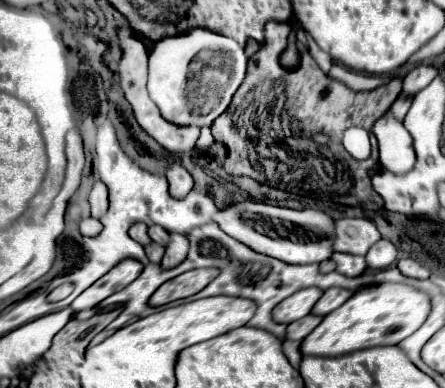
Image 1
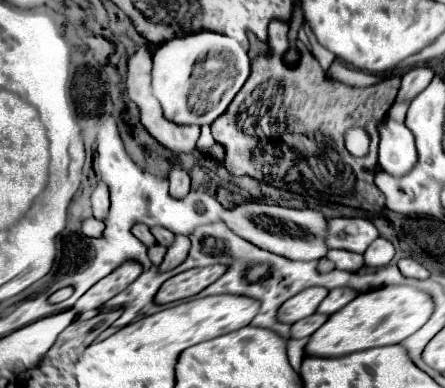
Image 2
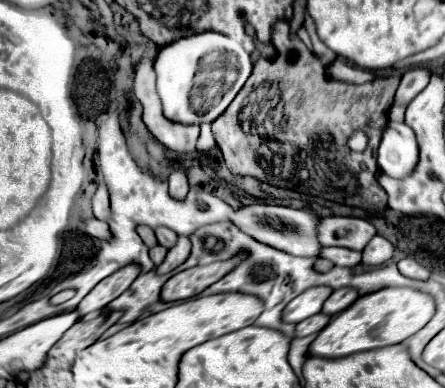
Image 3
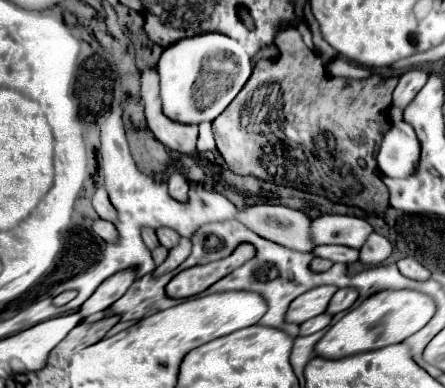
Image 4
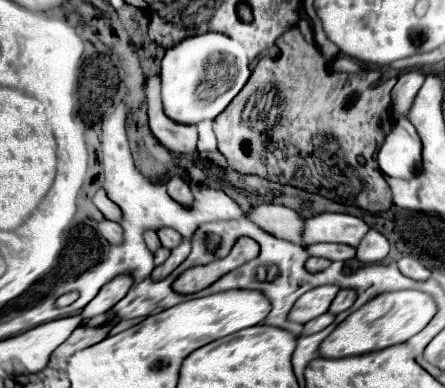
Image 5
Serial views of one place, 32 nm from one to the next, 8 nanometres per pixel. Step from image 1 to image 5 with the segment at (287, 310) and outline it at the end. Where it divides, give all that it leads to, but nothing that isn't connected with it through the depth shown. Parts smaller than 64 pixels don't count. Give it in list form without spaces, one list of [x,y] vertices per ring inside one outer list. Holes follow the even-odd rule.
[[[318,286],[312,292],[300,296],[300,300],[296,300],[288,318],[292,322],[306,324],[308,320],[314,320],[314,318],[326,314],[336,294],[338,294],[336,286]]]

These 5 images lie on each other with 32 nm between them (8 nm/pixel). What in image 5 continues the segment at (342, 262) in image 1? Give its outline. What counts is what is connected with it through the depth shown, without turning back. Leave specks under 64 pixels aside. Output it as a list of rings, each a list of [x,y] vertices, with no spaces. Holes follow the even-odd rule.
[[[310,244],[308,248],[304,248],[310,256],[324,256],[328,260],[350,260],[356,256],[356,250],[352,246],[346,244]]]

